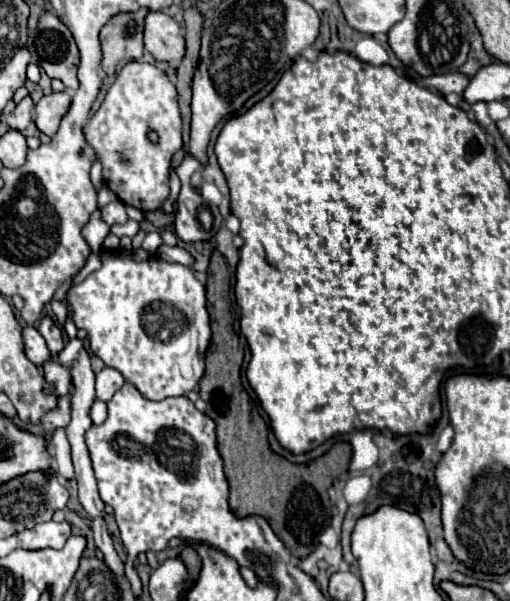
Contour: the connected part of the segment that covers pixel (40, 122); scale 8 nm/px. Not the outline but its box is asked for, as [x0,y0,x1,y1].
[35,93,71,137]

